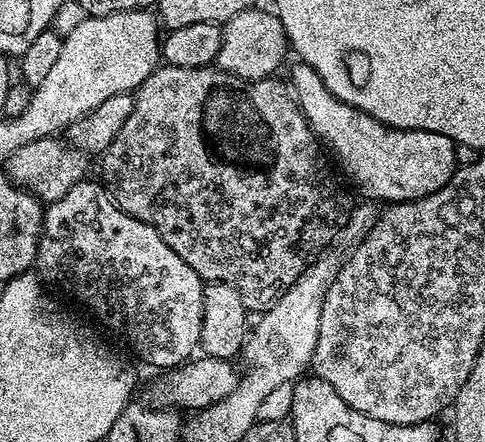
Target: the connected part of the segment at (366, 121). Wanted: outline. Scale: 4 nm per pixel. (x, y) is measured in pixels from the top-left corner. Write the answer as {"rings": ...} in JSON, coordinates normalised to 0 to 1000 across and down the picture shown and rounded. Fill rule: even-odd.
{"rings":[[[610,140],[602,154],[598,199],[652,314],[693,351],[699,387],[709,387],[759,441],[753,446],[775,457],[860,452],[911,430],[940,389],[944,328],[920,312],[920,303],[808,290],[786,271],[773,271],[763,258],[685,217],[637,145]]]}

